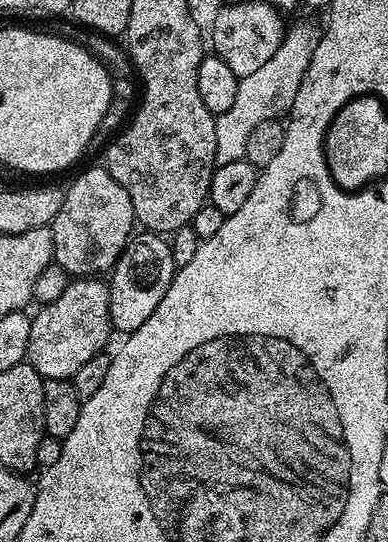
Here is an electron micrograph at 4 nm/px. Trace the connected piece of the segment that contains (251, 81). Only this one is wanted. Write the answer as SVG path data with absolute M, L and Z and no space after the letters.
M296 22L293 26L291 23L285 29L278 52L274 52L274 56L270 56L270 60L266 60L262 68L257 68L254 72L250 72L250 76L240 79L238 97L235 98L233 106L226 112L216 115L214 136L217 166L243 158L246 152L246 140L254 127L262 124L262 120L279 119L291 110L294 96L298 96L298 88L302 84L302 76L306 76L310 68L314 48L318 48L320 43L321 33L321 27L315 26L312 22Z

